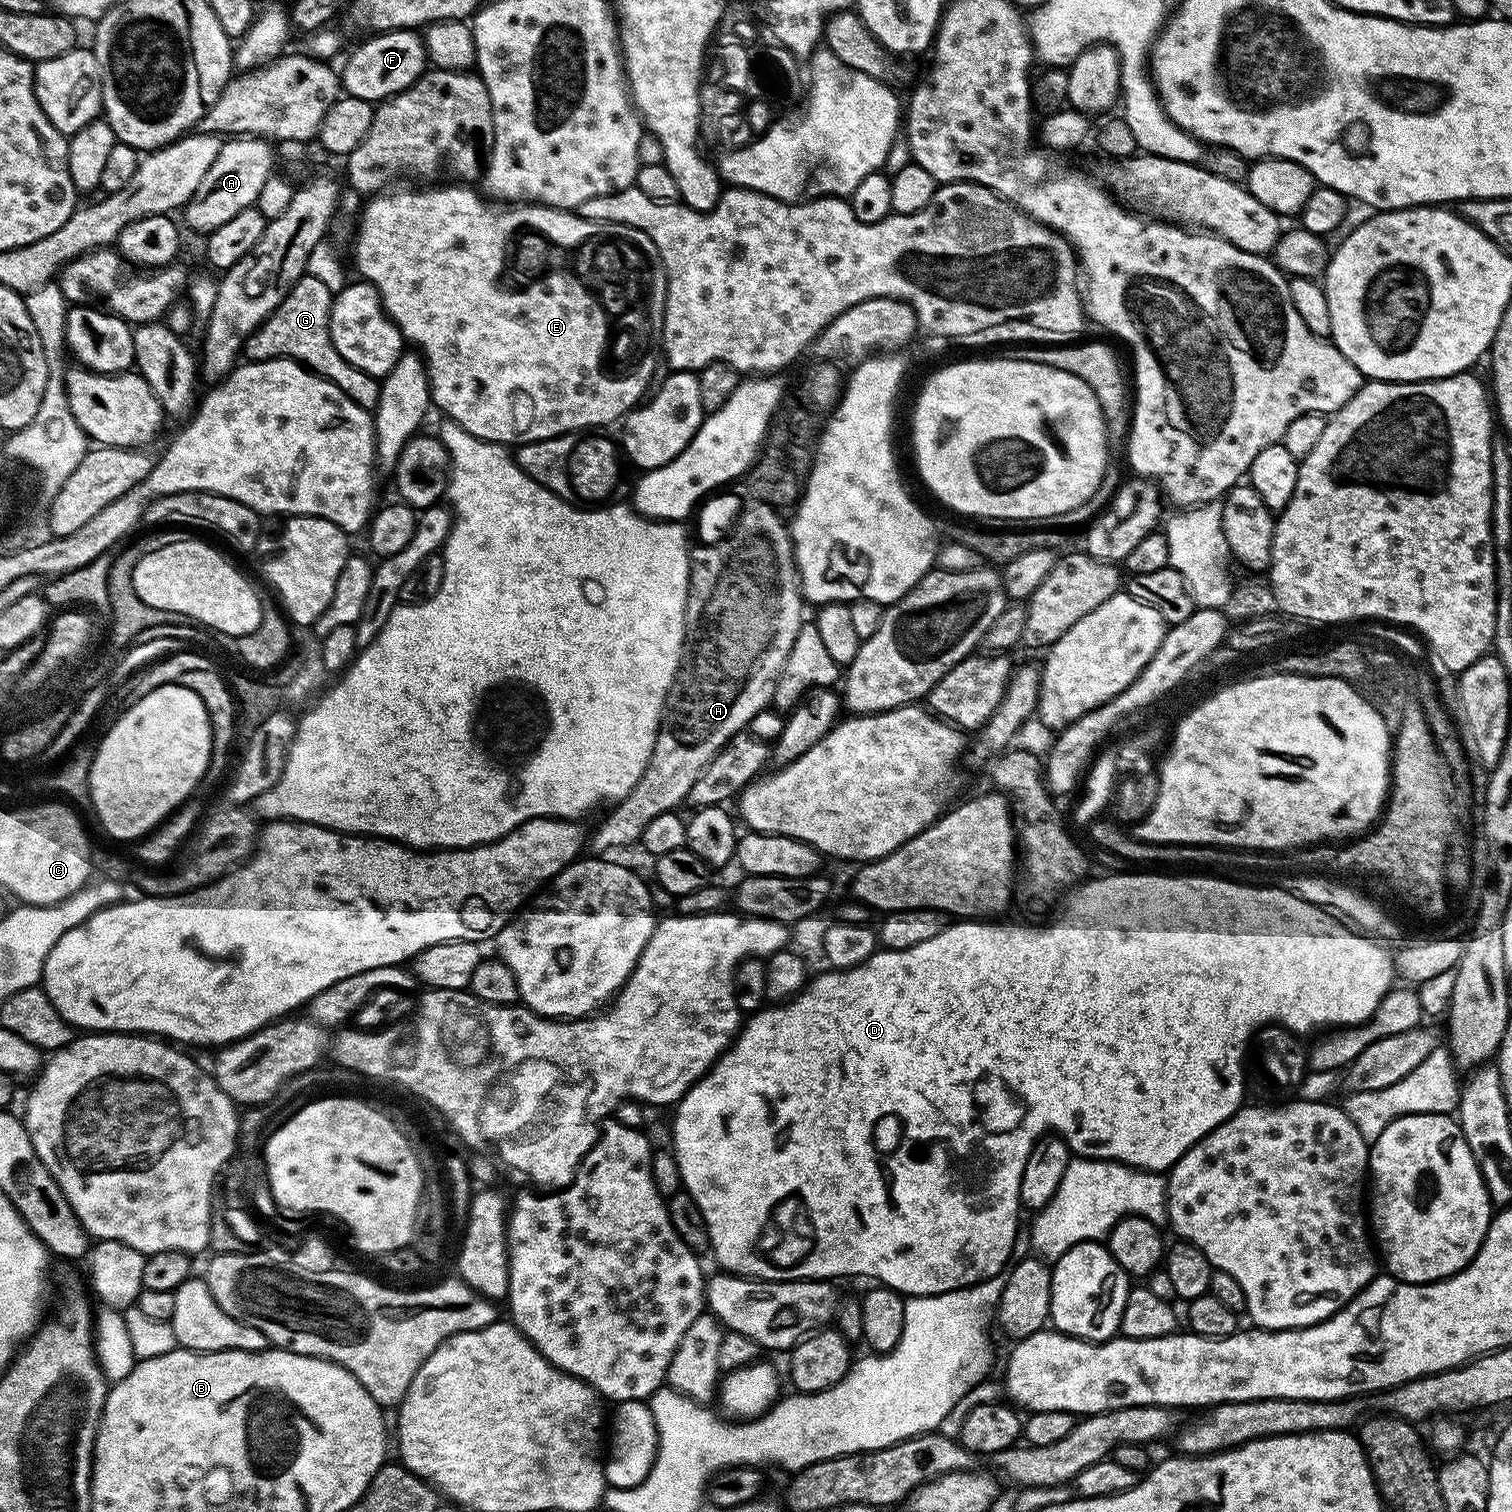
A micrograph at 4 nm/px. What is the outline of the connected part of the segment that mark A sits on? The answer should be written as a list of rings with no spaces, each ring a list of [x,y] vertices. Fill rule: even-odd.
[[[241,135],[239,138],[228,138],[221,143],[218,150],[218,158],[214,158],[214,166],[206,170],[206,178],[202,178],[202,183],[198,185],[198,190],[188,200],[182,209],[184,215],[183,223],[193,228],[196,232],[207,234],[214,231],[222,222],[230,222],[234,214],[242,214],[242,210],[255,205],[258,194],[262,194],[262,185],[266,183],[266,178],[274,174],[272,163],[276,156],[272,153],[273,146],[267,139],[257,138],[255,136]]]

